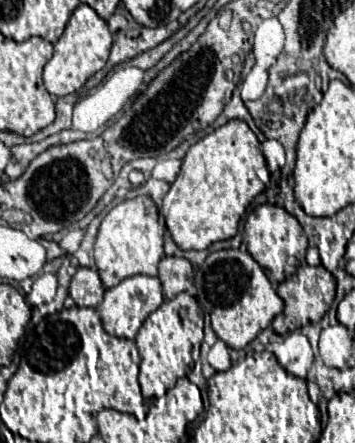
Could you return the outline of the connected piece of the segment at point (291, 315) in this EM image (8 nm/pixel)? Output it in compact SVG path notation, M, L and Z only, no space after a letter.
M308 264L300 266L292 278L284 280L278 286L278 296L284 300L284 309L274 318L273 330L279 335L284 335L307 325L308 322L320 322L326 310L332 306L334 294L336 294L336 280L324 266L308 266Z

